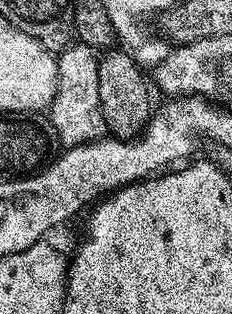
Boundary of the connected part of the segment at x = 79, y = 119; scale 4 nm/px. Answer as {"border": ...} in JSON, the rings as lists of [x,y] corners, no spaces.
{"border":[[[80,42],[70,43],[69,47],[56,57],[57,93],[47,109],[47,115],[56,139],[60,143],[62,140],[65,148],[88,144],[89,141],[100,140],[106,135],[103,110],[99,106],[98,59],[98,53]]]}

